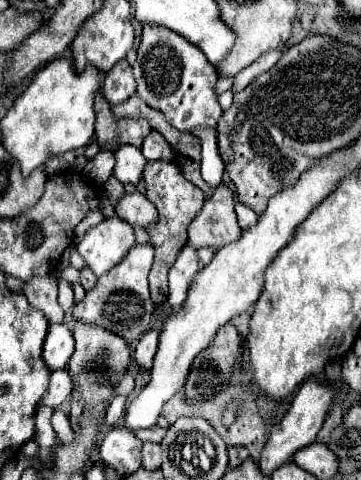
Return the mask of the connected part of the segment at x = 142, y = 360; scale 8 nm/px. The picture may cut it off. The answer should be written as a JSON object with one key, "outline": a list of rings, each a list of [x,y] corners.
{"outline":[[[157,330],[148,331],[143,335],[143,338],[139,338],[139,342],[135,346],[135,352],[133,352],[133,358],[135,358],[135,362],[139,364],[141,370],[151,370],[158,343],[159,332]]]}

